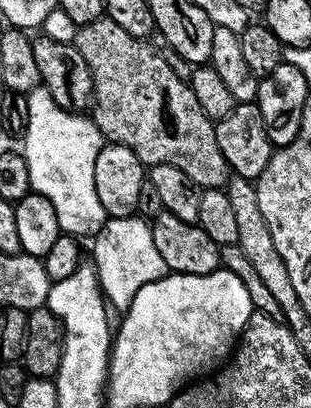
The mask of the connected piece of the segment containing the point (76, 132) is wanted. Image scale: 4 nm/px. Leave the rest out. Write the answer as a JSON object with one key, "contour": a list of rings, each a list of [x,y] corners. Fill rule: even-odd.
{"contour":[[[43,85],[37,86],[26,95],[25,102],[27,102],[28,116],[27,134],[23,140],[21,152],[27,160],[30,189],[34,193],[47,196],[51,204],[54,204],[62,234],[96,236],[109,219],[95,190],[95,160],[104,146],[105,139],[90,119],[77,115],[74,111],[65,110],[61,105],[56,104]]]}

